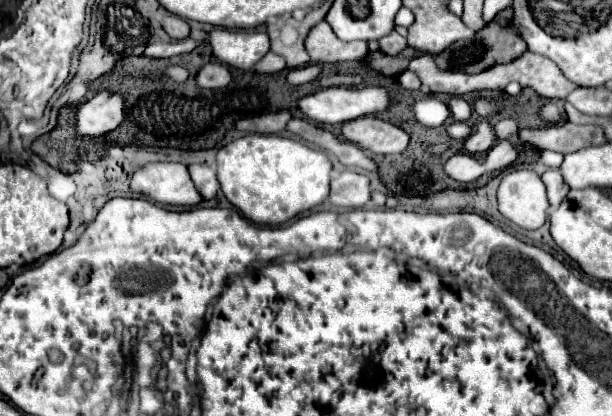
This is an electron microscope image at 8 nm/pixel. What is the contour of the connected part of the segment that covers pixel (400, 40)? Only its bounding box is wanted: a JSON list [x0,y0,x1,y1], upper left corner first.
[380,32,406,54]

